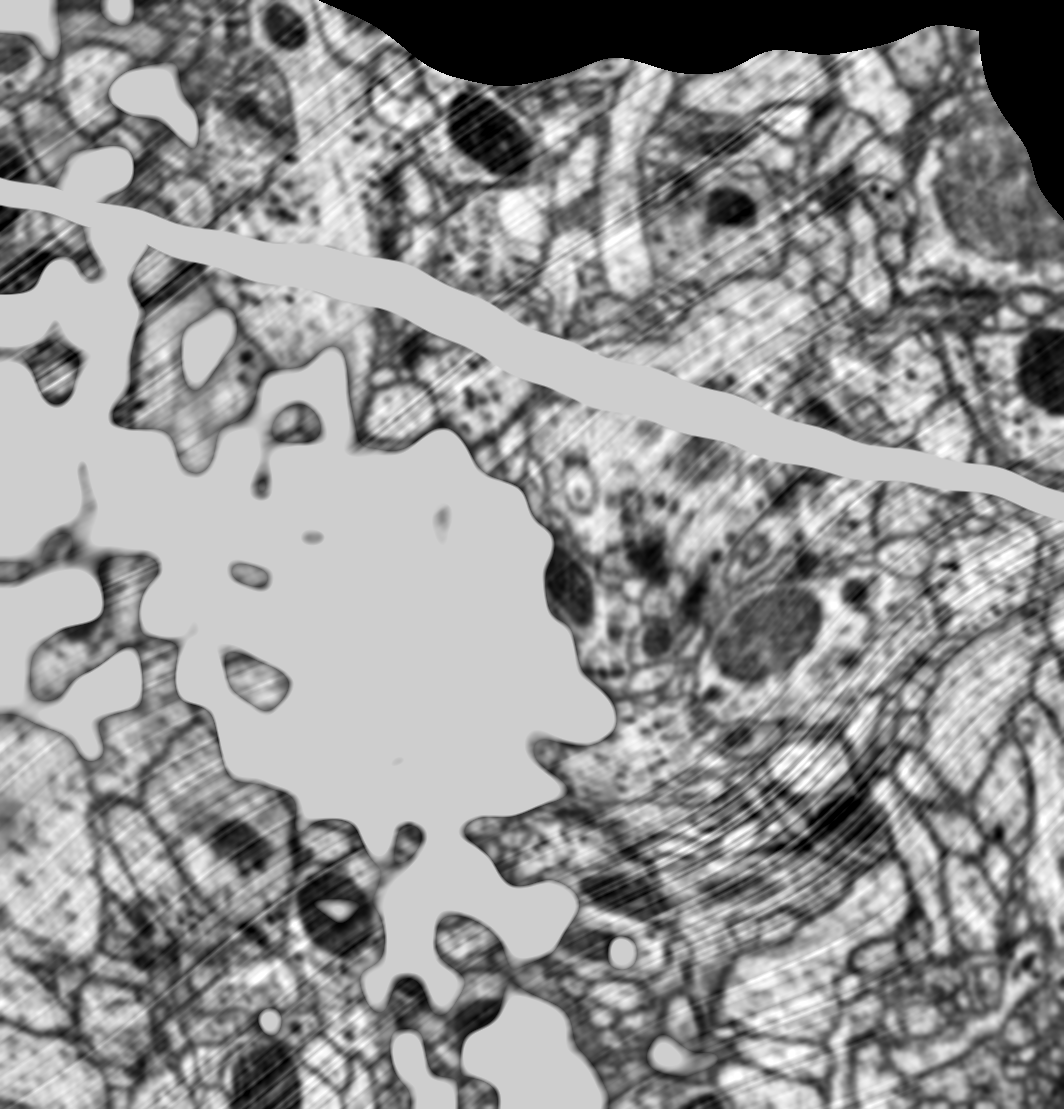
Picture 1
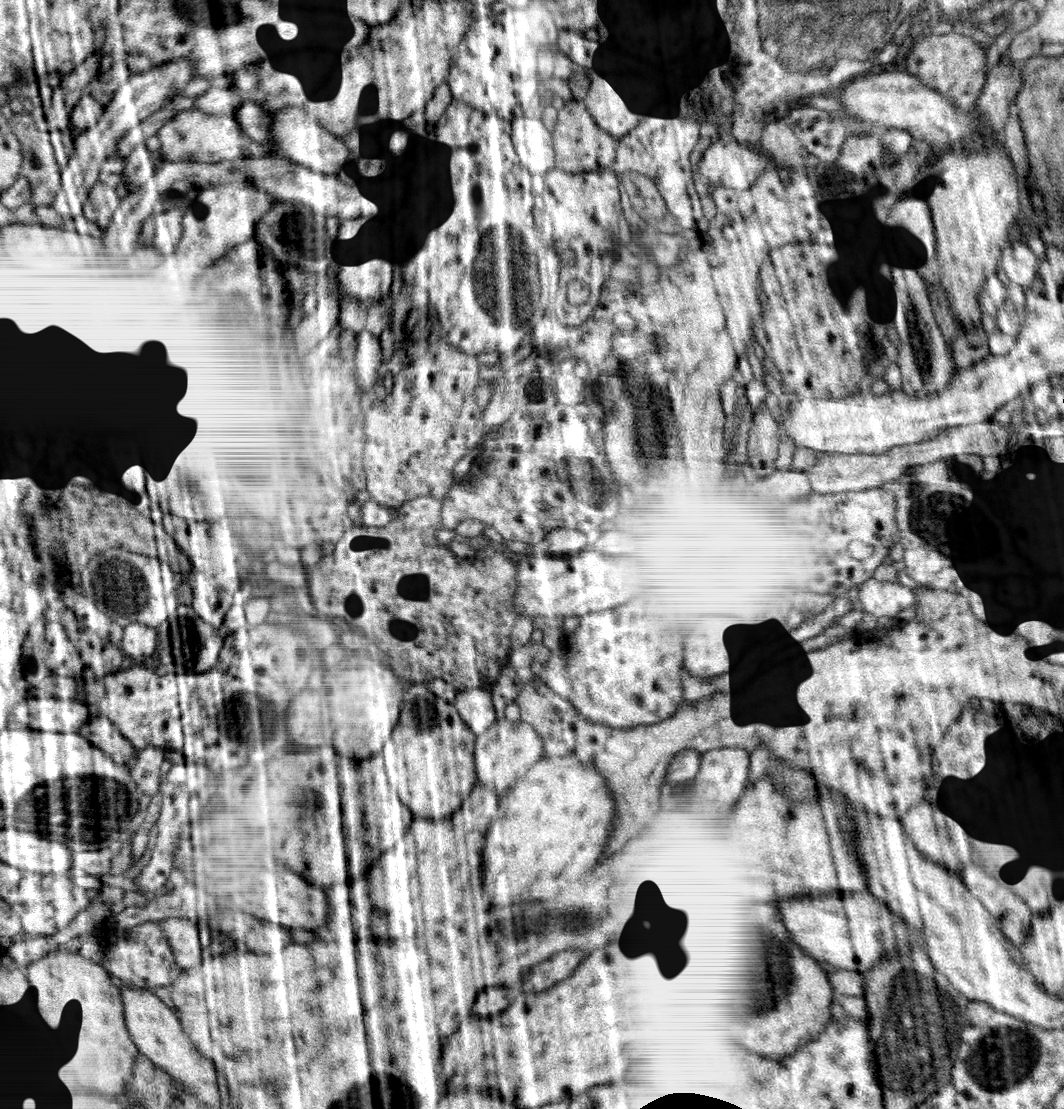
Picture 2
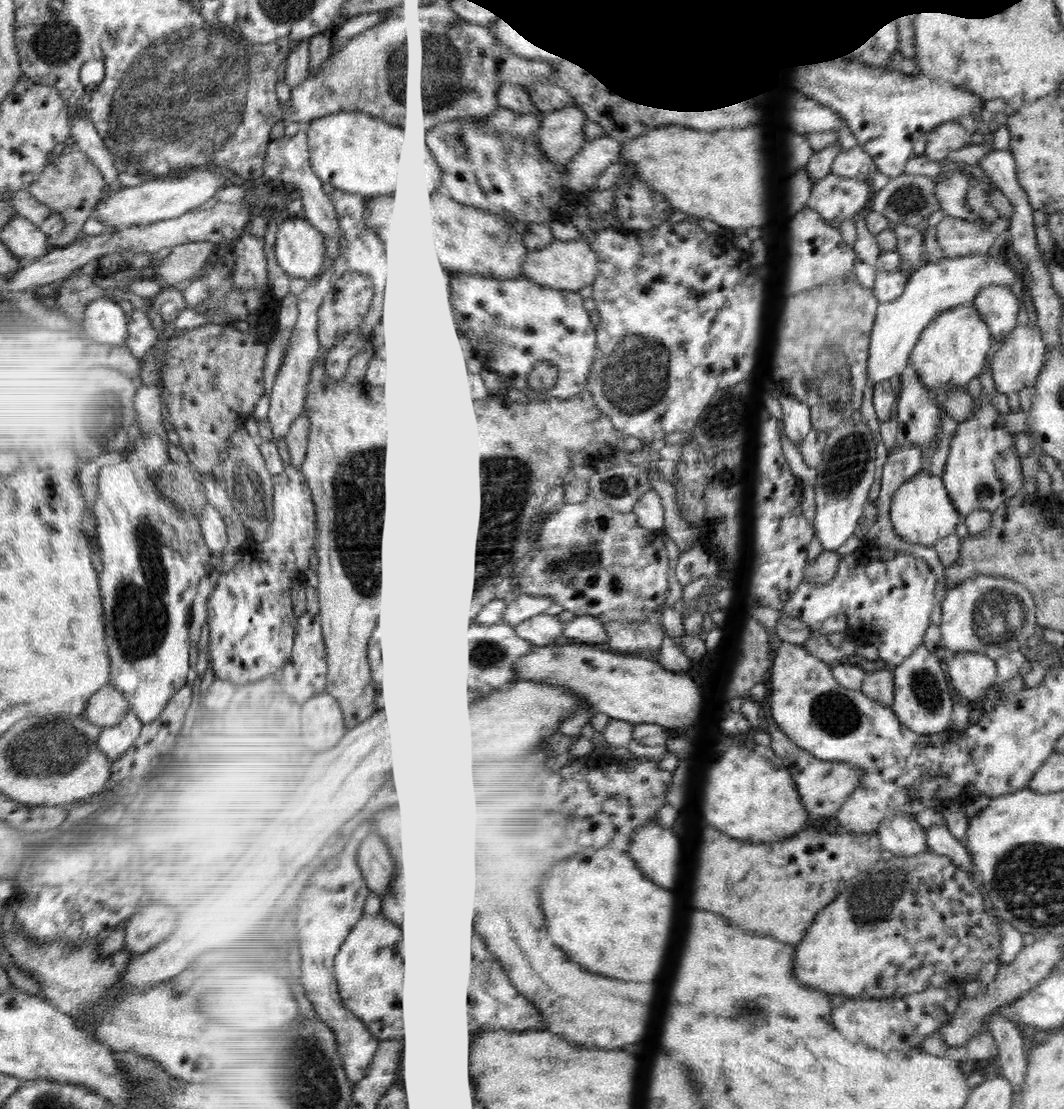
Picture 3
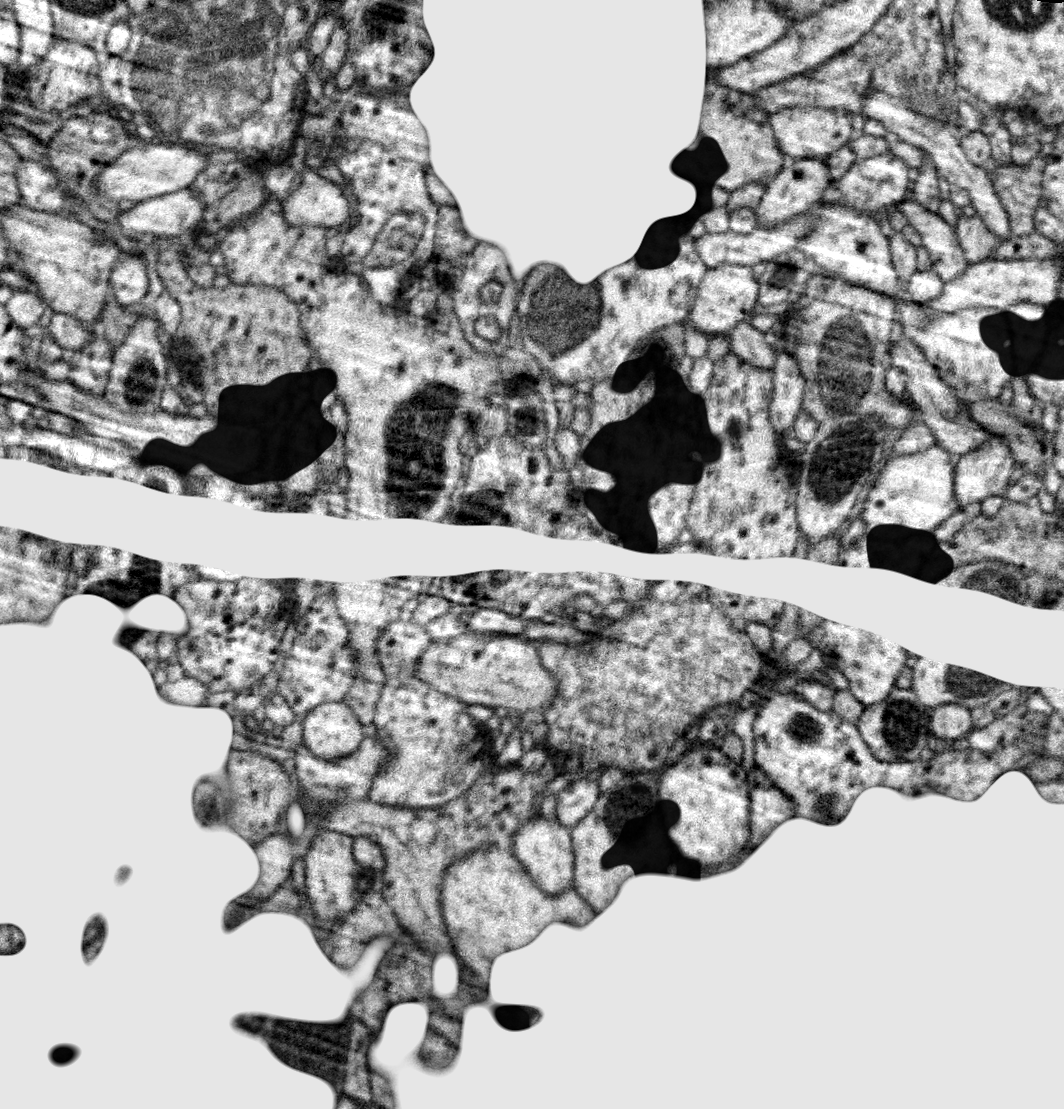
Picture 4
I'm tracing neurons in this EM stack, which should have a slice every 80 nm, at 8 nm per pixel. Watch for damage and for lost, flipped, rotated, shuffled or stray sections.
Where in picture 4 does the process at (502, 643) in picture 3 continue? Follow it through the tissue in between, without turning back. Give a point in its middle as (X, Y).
(399, 644)

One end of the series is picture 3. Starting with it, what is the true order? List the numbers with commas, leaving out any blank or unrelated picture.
3, 4, 2, 1

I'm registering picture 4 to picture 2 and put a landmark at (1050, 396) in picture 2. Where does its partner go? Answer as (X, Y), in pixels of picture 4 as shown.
(16, 409)

